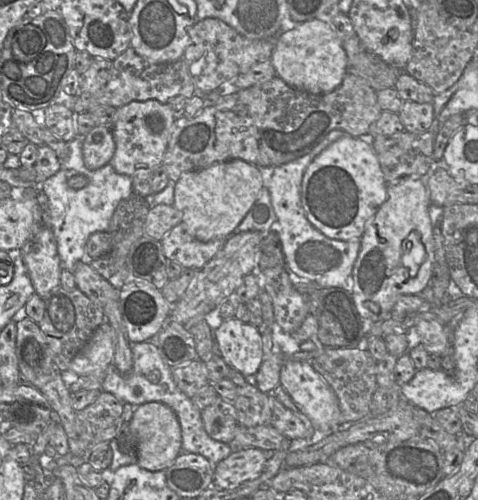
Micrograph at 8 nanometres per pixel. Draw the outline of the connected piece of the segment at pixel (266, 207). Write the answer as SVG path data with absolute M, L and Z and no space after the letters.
M262 187L259 196L235 232L268 232L277 221L268 188Z

